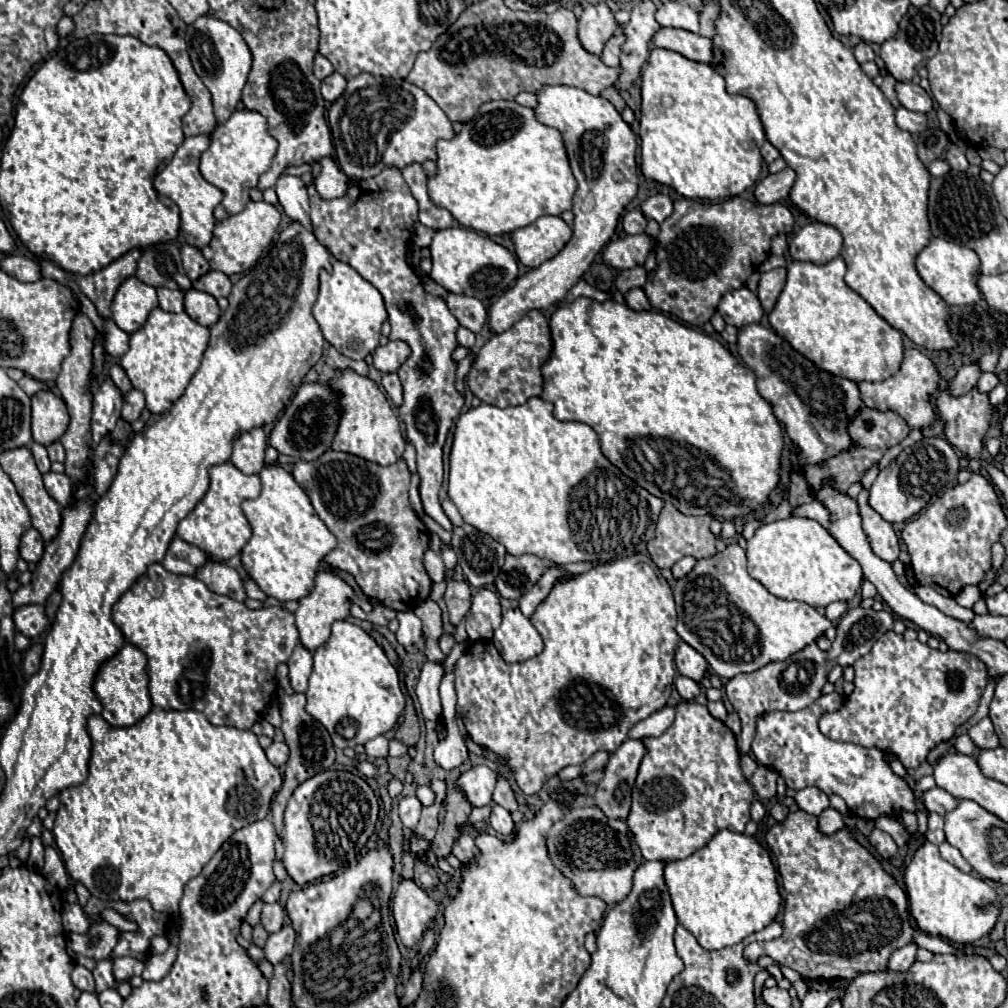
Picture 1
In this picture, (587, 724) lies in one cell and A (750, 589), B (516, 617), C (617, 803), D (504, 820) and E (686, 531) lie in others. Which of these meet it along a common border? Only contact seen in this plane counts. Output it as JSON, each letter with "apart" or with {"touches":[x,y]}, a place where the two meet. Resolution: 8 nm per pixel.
{"A":{"touches":[676,614]},"B":{"touches":[525,659]},"C":{"touches":[618,746]},"D":"apart","E":{"touches":[652,561]}}

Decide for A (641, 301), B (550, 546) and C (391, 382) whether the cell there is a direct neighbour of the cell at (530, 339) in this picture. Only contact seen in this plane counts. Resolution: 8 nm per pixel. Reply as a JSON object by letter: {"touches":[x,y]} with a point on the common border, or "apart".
{"A":"apart","B":{"touches":[509,405]},"C":"apart"}

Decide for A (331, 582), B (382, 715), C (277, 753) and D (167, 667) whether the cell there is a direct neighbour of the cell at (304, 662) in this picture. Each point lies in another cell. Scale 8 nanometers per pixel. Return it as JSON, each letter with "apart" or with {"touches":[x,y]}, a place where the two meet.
{"A":{"touches":[305,647]},"B":{"touches":[310,672]},"C":"apart","D":{"touches":[292,652]}}

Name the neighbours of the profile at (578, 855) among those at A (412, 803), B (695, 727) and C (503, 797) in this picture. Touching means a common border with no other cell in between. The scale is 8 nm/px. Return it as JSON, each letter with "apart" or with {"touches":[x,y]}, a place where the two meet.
{"A":"apart","B":{"touches":[634,840]},"C":"apart"}

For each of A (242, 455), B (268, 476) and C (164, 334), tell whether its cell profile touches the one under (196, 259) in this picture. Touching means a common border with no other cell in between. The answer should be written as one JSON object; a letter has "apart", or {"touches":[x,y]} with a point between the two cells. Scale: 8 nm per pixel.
{"A":"apart","B":"apart","C":"apart"}

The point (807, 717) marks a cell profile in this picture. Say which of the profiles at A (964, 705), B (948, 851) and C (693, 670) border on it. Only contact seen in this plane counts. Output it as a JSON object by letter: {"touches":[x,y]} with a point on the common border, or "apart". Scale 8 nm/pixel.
{"A":{"touches":[842,741]},"B":"apart","C":"apart"}

